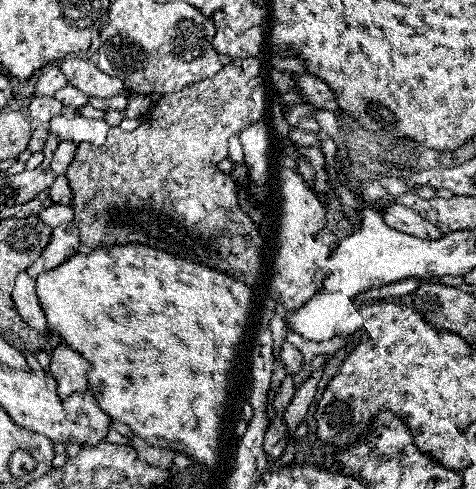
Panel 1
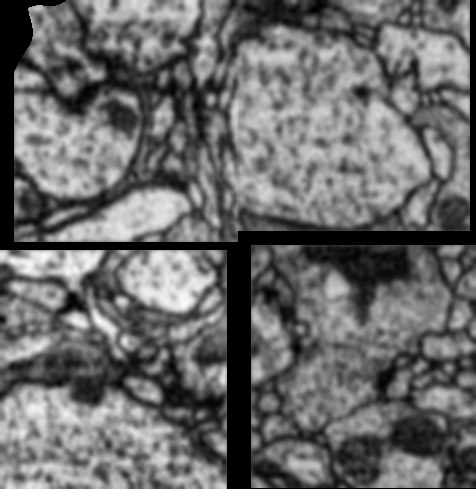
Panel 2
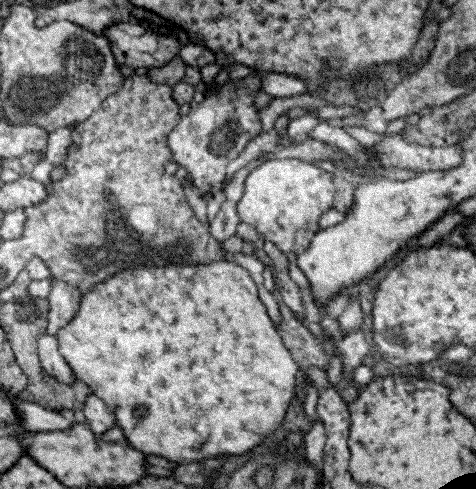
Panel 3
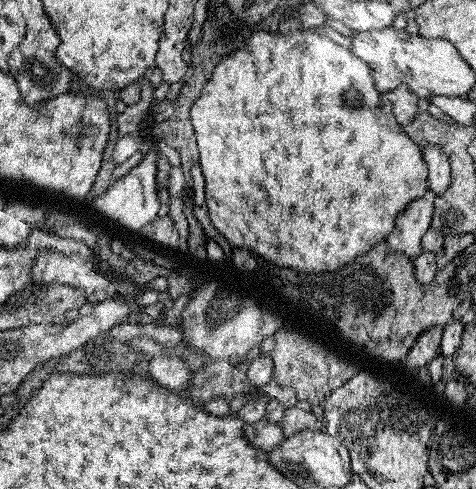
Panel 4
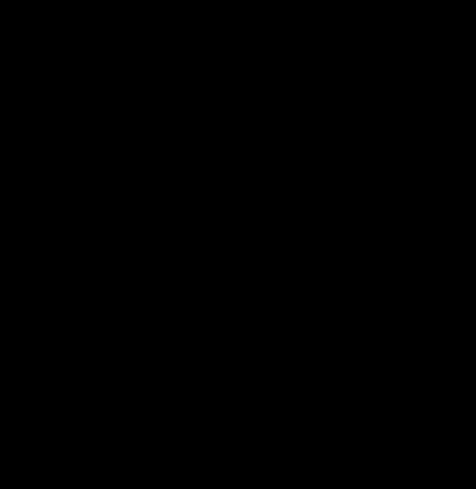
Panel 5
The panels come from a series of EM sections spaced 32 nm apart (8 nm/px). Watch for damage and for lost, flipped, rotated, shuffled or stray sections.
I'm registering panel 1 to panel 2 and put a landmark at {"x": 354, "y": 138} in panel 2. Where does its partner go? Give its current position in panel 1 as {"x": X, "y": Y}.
{"x": 134, "y": 334}

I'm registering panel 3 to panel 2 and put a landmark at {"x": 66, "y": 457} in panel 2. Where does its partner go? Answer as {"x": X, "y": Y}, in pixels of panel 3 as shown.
{"x": 338, "y": 0}

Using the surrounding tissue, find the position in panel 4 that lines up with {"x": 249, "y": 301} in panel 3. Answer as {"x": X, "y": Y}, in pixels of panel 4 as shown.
{"x": 214, "y": 185}

